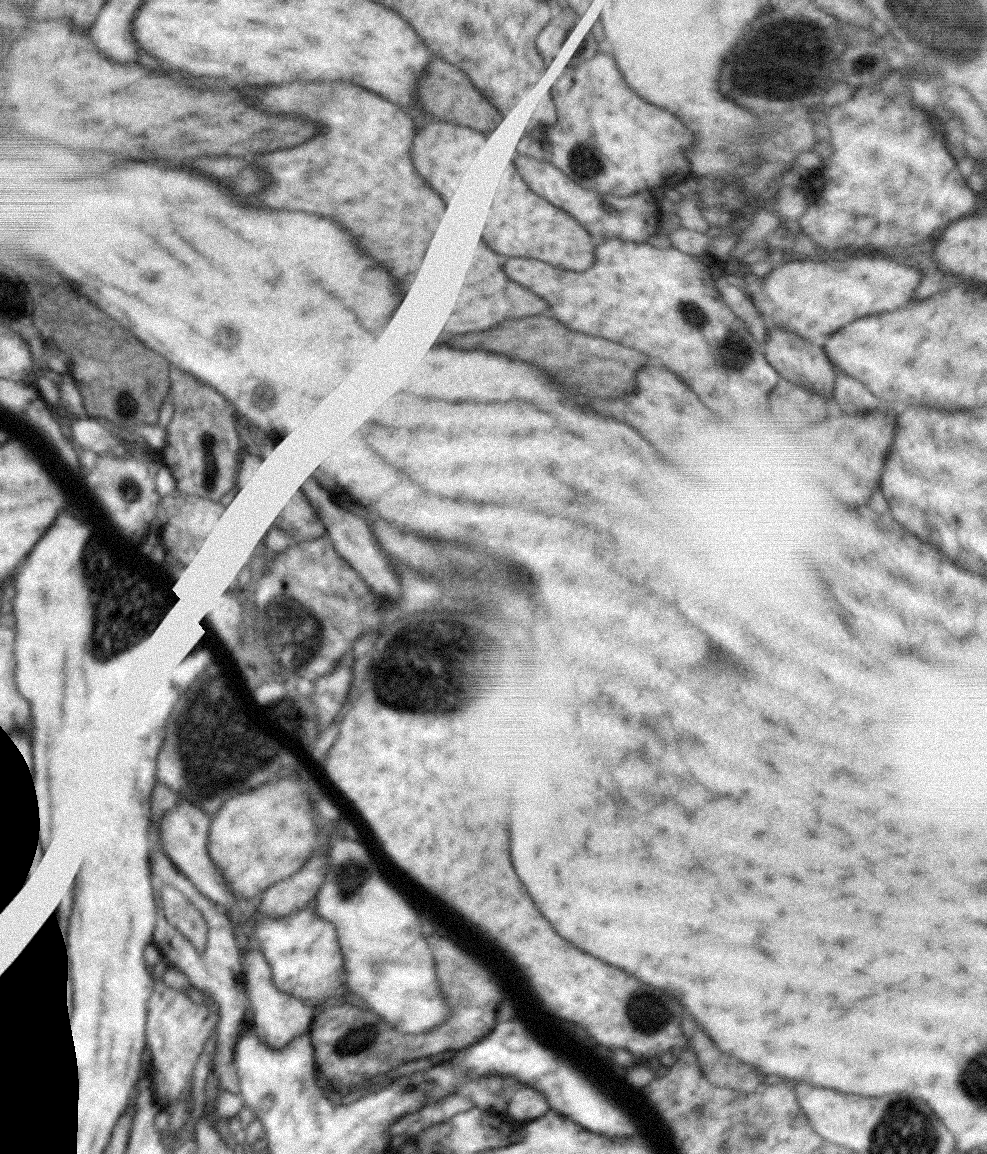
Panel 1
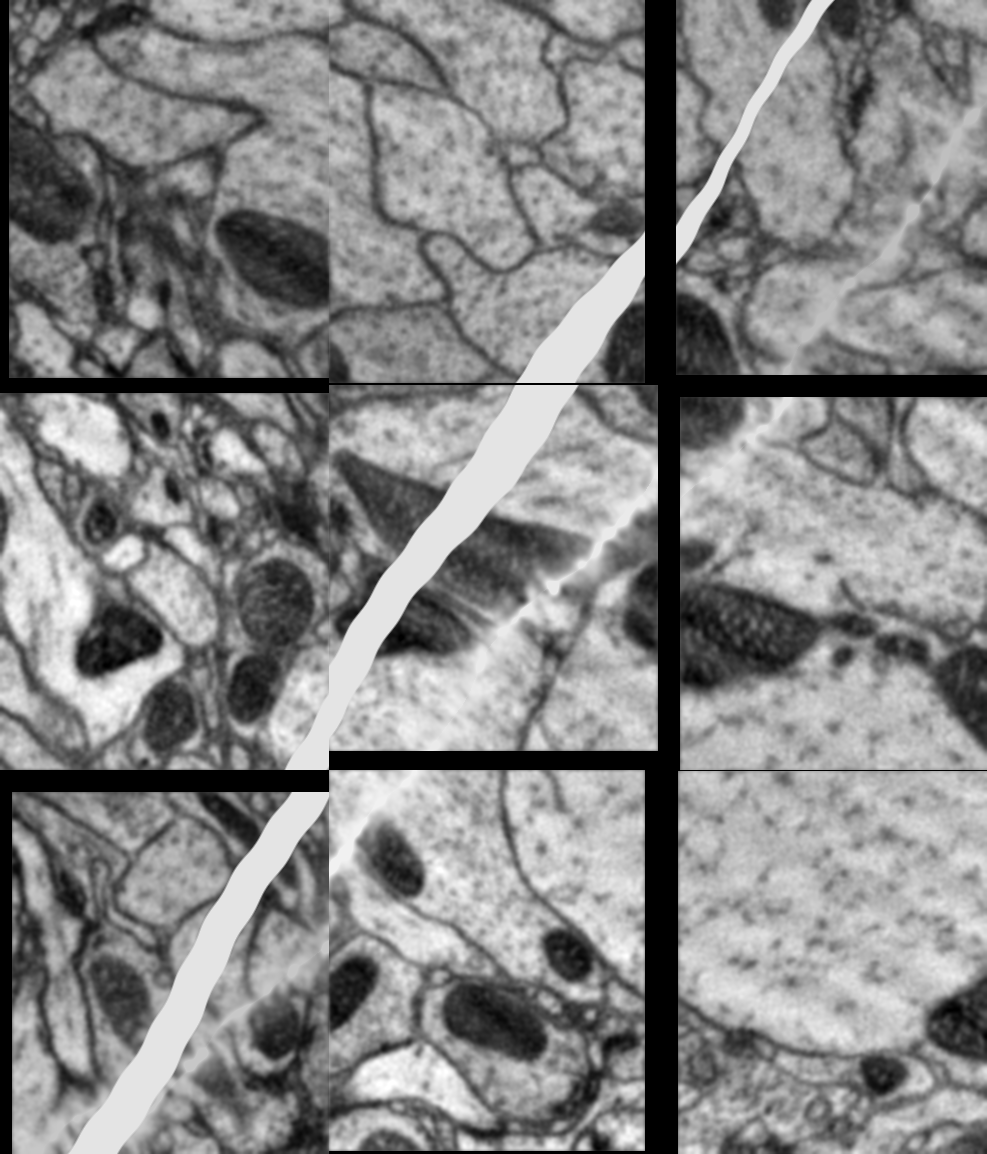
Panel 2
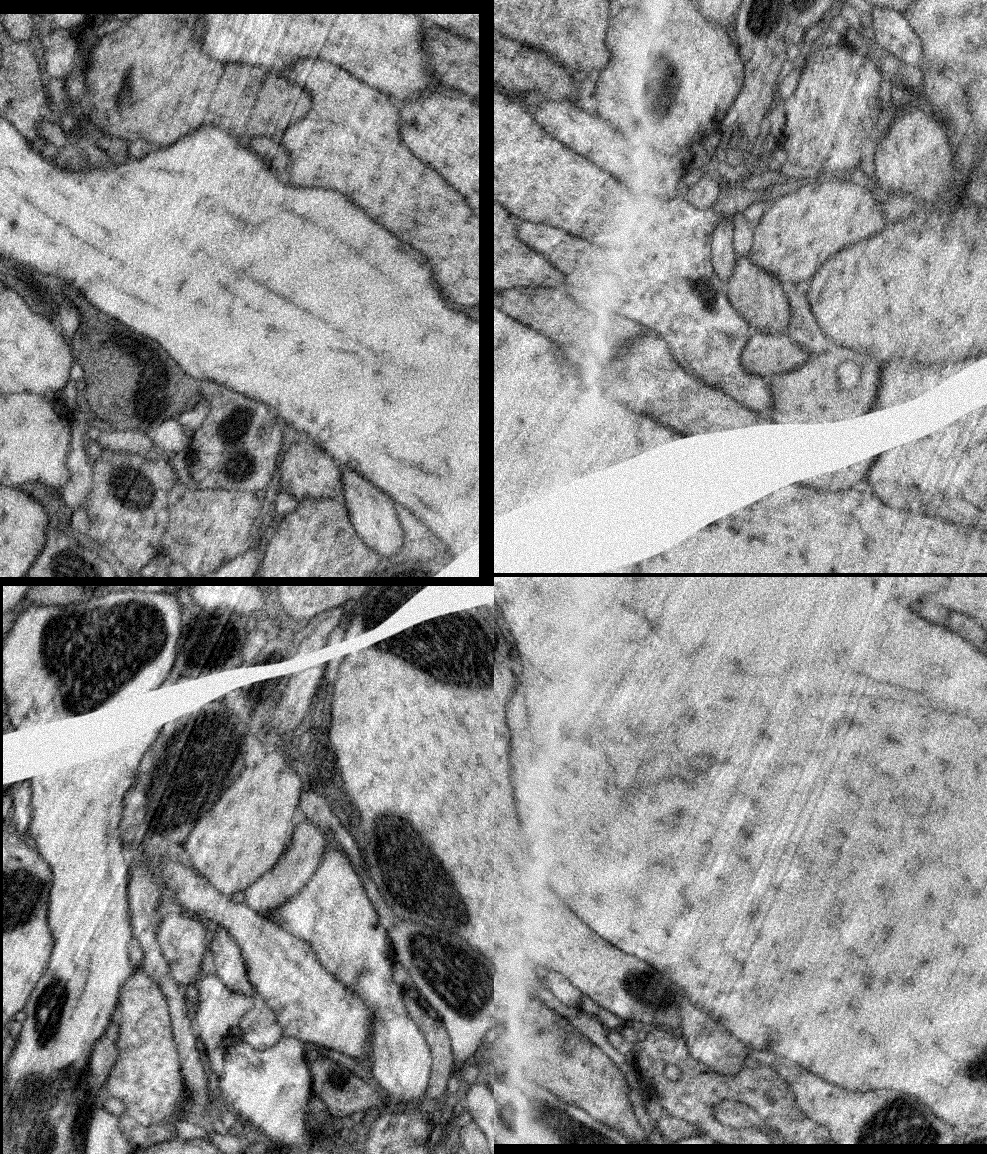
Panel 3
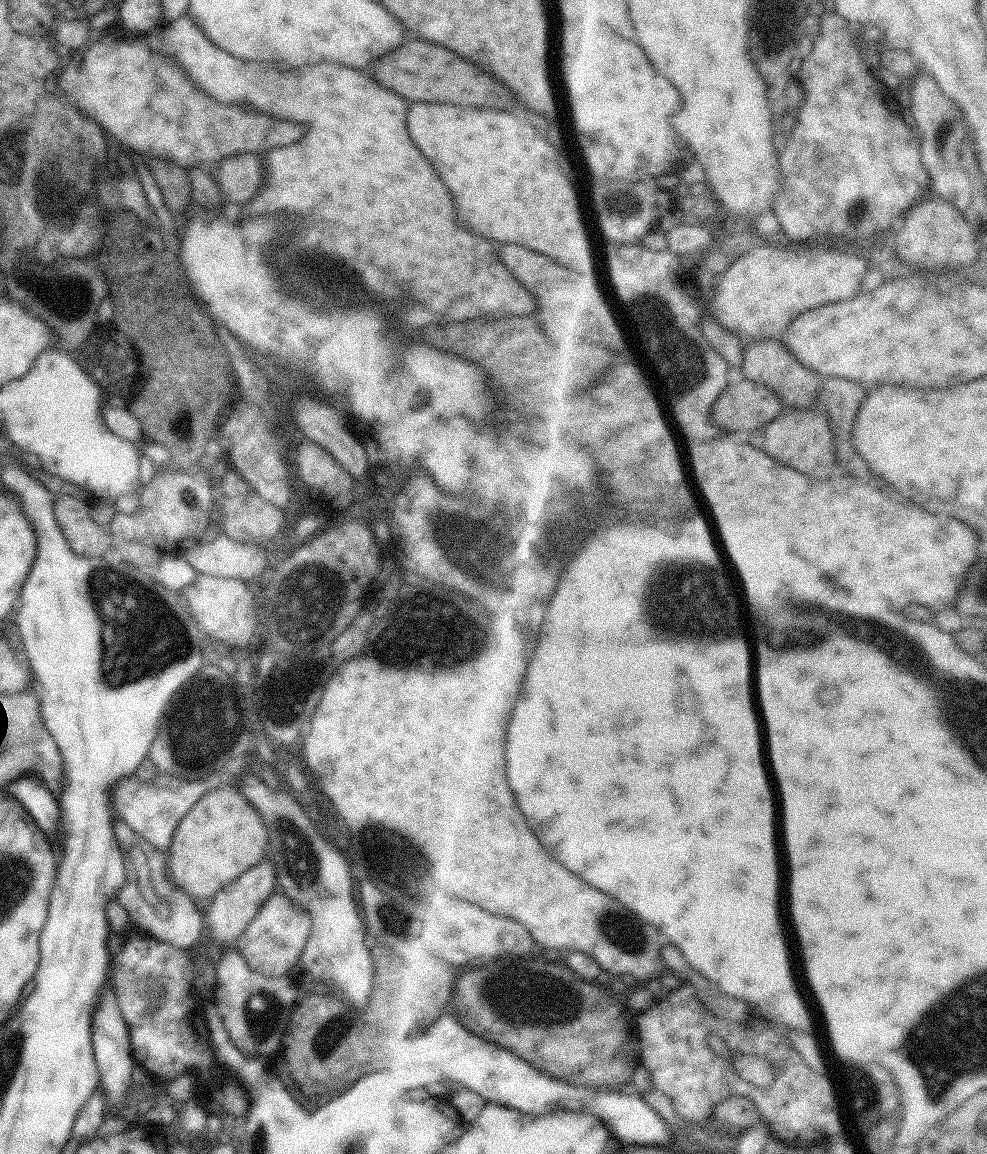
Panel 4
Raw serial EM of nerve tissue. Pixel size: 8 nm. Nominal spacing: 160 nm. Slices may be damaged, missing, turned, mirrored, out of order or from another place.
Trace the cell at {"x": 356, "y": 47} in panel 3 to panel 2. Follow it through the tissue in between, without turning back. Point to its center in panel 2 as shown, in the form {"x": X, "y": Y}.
{"x": 223, "y": 3}

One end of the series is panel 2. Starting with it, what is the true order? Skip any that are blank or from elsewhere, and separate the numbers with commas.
2, 4, 1, 3

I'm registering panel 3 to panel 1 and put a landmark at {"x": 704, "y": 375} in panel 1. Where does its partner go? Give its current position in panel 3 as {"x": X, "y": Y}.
{"x": 668, "y": 342}

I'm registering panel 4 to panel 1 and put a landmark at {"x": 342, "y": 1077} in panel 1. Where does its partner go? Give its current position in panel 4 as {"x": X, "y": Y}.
{"x": 313, "y": 1078}

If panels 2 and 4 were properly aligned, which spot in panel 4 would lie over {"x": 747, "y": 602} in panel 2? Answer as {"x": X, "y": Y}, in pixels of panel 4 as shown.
{"x": 712, "y": 573}

